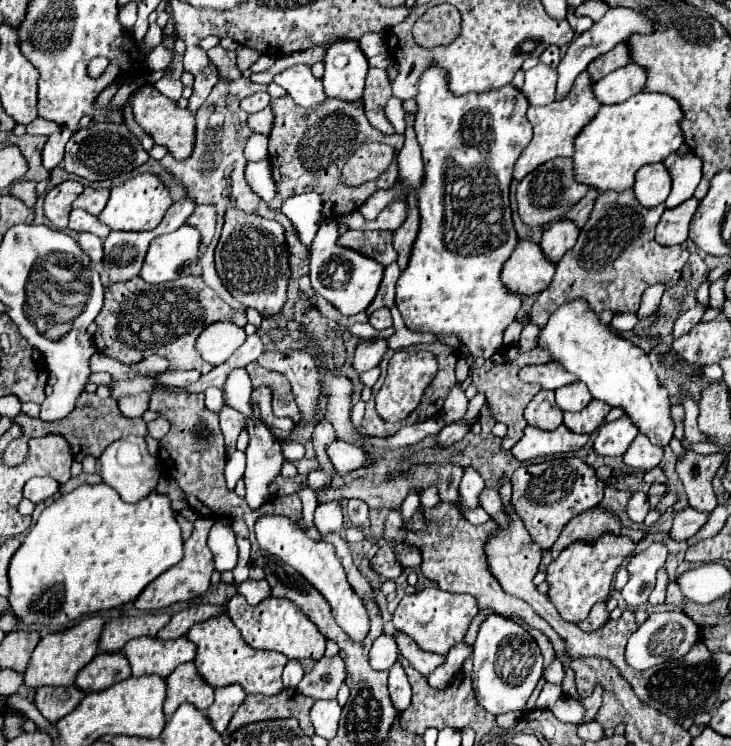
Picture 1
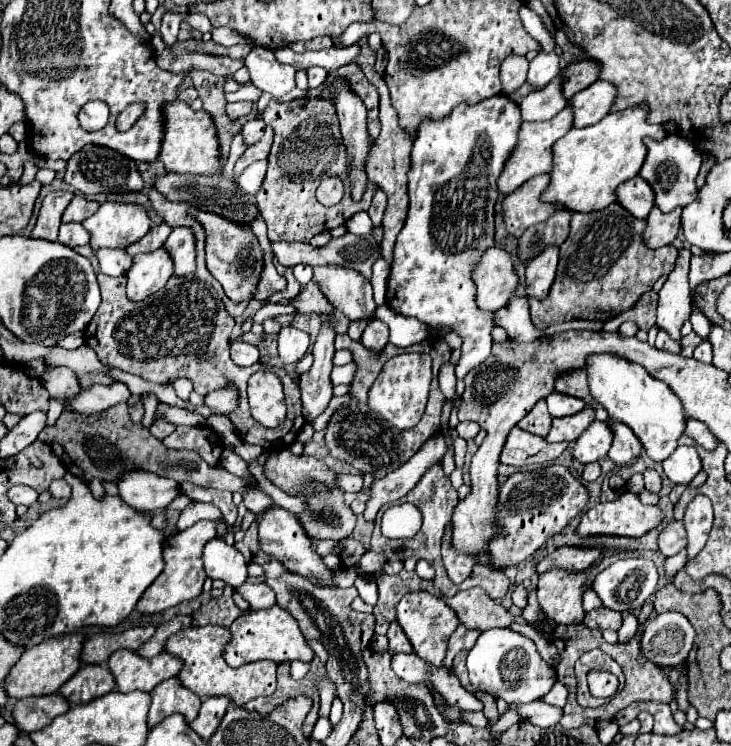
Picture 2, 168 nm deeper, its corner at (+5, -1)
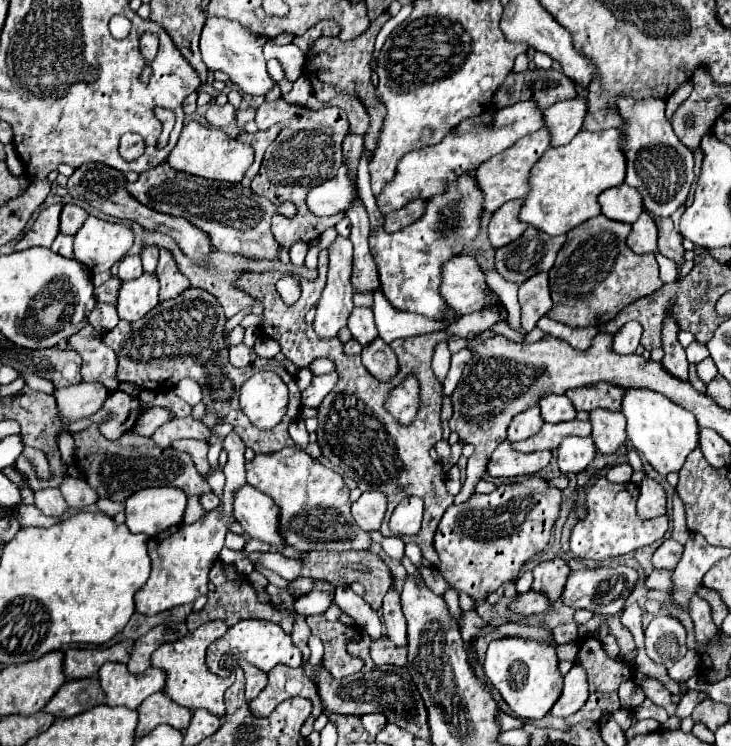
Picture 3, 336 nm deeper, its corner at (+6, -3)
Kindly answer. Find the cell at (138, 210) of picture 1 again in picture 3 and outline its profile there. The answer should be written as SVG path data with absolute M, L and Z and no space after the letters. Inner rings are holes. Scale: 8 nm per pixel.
M89 216L75 234L75 258L89 270L103 272L129 252L133 240L131 226Z

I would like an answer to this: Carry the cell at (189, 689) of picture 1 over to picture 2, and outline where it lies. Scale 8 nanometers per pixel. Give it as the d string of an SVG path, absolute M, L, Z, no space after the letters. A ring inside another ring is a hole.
M170 678L162 684L158 684L152 692L152 704L148 712L148 726L154 728L158 722L162 722L170 714L182 714L186 722L192 722L198 716L200 710L200 698L184 690L178 682L178 678Z

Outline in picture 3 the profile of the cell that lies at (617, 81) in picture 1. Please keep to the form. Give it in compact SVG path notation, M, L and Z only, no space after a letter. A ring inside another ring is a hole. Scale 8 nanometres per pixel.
M587 98L561 100L545 110L547 128L553 130L553 146L569 144L577 132L581 132L585 114L589 112Z

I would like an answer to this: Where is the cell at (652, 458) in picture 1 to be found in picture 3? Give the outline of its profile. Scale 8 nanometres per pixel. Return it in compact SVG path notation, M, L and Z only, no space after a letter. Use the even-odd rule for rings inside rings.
M593 410L591 420L593 424L593 440L603 454L615 454L621 446L625 446L625 416L621 412L609 410Z

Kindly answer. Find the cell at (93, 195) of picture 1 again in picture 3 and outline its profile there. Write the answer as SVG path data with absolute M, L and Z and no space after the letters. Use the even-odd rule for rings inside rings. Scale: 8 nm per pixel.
M65 204L63 206L63 212L60 215L60 232L63 234L75 234L81 224L87 220L87 210L81 208L81 206L75 206L75 204Z

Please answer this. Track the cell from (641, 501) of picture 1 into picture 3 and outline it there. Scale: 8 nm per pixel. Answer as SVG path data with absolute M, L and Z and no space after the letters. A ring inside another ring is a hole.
M599 478L587 492L587 516L579 520L571 532L571 552L577 558L605 560L661 540L667 532L667 518L641 520L635 512L637 496L639 488L633 482L611 484L607 478Z

